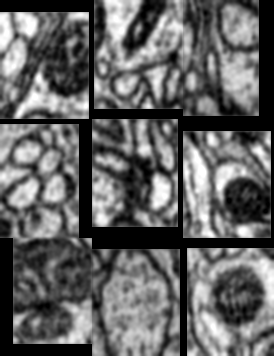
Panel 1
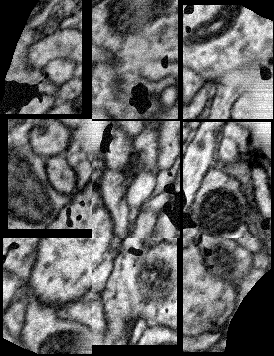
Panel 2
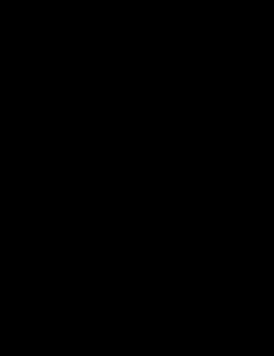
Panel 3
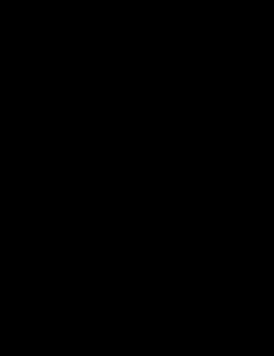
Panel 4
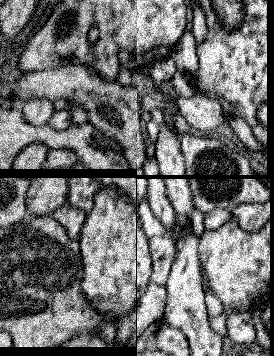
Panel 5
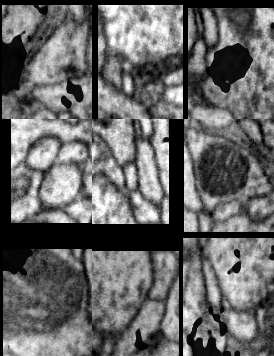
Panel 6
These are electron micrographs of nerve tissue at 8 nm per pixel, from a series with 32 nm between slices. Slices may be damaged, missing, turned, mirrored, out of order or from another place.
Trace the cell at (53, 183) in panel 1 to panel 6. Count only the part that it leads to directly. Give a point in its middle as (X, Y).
(73, 152)

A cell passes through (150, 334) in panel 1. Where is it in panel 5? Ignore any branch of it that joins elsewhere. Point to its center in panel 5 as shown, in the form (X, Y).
(117, 243)

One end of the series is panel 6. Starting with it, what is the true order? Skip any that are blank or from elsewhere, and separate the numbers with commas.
6, 5, 2, 1

